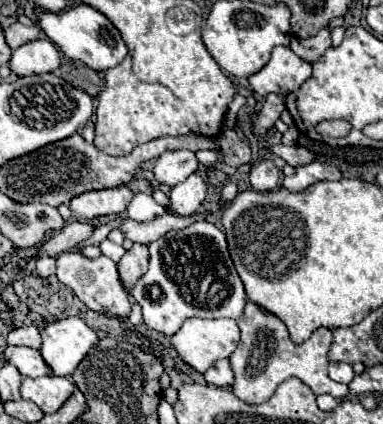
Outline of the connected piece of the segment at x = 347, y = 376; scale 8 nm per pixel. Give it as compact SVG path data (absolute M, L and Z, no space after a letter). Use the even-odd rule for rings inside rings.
M331 362L329 364L329 378L335 380L335 382L341 382L341 384L349 384L353 380L355 372L349 364L345 362Z

